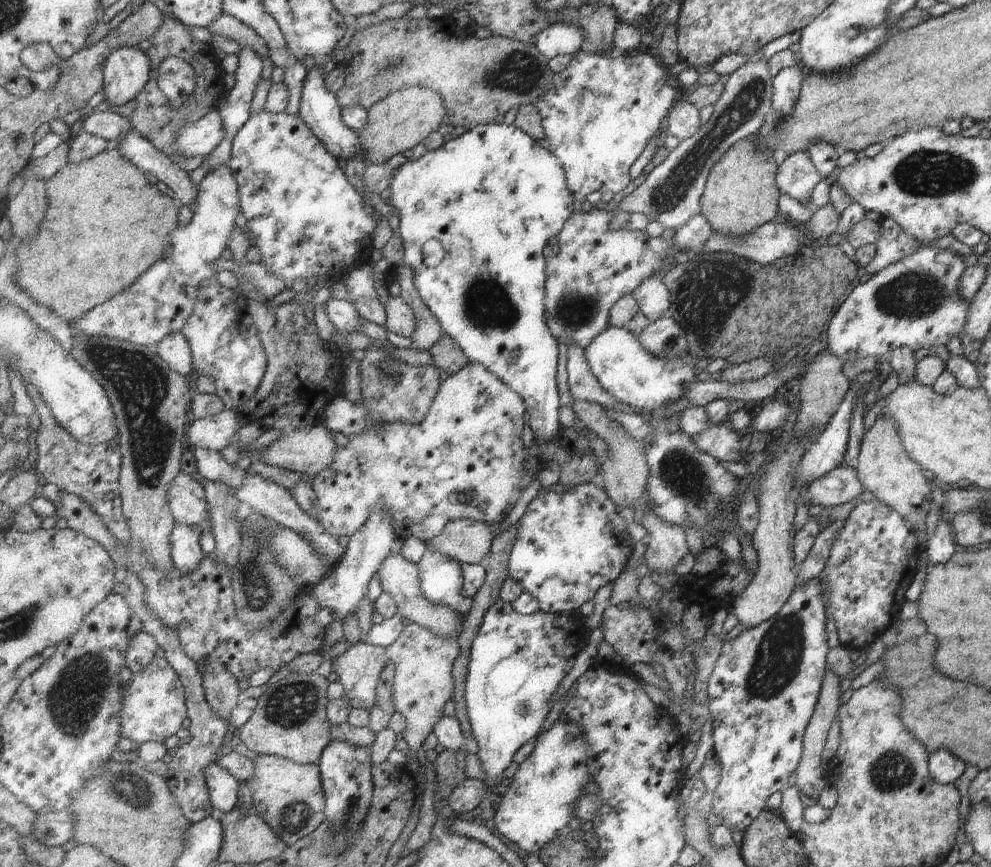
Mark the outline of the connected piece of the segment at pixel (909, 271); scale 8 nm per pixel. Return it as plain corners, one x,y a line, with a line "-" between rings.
923,247
913,252
911,256
890,264
877,274
872,274
866,282
856,282
849,296
833,313
824,333
826,338
823,338
822,349
827,354
833,354
841,362
849,362
865,357
881,359
886,357
891,349
902,346
911,348
912,351
923,346
937,346
938,344
945,346
949,338
961,335
965,316
969,310
969,303
957,294
957,282
965,268
963,257
957,256
955,252

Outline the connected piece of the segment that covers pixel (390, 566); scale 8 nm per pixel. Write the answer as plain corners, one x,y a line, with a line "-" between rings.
398,549
394,550
387,557
387,560
383,562
381,570
377,571
376,574
379,576
381,584
383,584
384,592
389,592
395,598
400,612
412,623
431,630
433,634
437,634
441,638
458,638
461,634
467,615
455,612
455,608
449,608
449,606
443,606
443,604
429,600
422,590
418,564
407,560
405,556
401,556

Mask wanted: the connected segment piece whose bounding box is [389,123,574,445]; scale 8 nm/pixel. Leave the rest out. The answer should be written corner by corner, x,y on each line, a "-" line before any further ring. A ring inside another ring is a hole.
491,123
472,128
460,137
447,141
445,146
437,150
419,152
412,160
397,168
389,190
392,192
390,204
397,208
400,218
398,230
403,238
403,244
405,244
405,262
415,270
415,284
419,288
419,294
425,300
425,304
431,308
431,312
439,318
439,322
443,324
445,335
457,342
457,346
469,358
469,363
483,364
491,374
495,374
505,384
509,384
515,392
518,392
519,396
522,396
530,415
530,426
535,434
535,444
555,443
556,440
562,439
562,426
559,418
561,402
559,402
559,388
557,388
559,346
554,333
547,326
547,272
545,272
547,266
545,266
545,256
543,256
543,250
549,244
549,240
553,236
557,236
574,215
573,192
567,184
565,168
559,162
559,158
548,149
542,148
538,140
514,124
-
429,240
438,240
444,249
444,257
436,267
427,267
423,264
423,246

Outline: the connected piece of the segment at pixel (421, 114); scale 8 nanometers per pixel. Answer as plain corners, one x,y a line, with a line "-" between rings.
411,87
395,92
374,104
369,112
369,124
359,130
363,160
368,165
385,164
407,150
420,150
433,132
437,132
447,118
447,104
443,96
431,88

